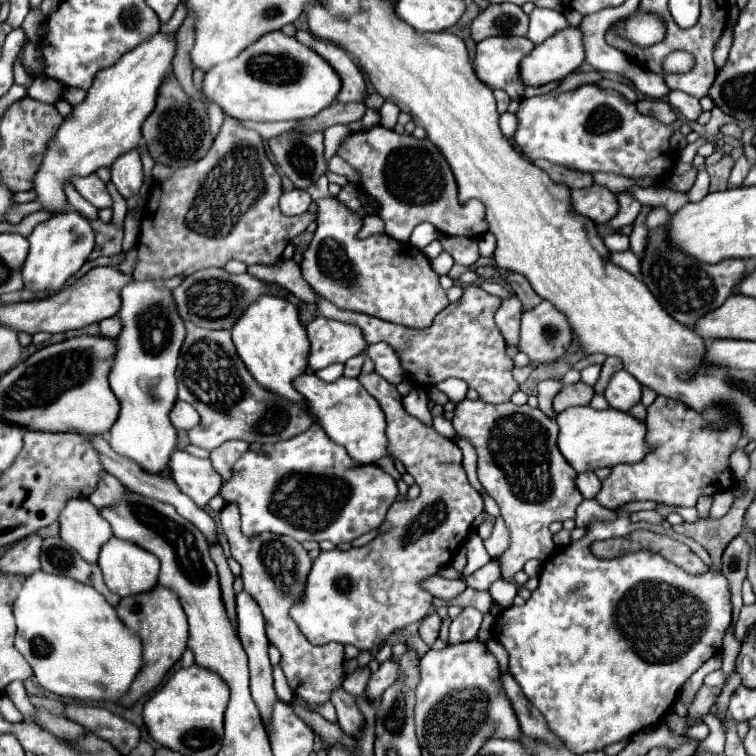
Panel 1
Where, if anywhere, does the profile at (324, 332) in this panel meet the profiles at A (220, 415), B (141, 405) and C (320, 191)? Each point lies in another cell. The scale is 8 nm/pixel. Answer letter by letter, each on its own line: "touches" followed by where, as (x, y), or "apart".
A: apart
B: apart
C: apart

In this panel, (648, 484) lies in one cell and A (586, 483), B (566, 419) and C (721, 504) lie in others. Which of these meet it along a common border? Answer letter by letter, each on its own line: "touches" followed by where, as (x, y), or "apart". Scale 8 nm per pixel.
A: touches (599, 490)
B: touches (644, 455)
C: touches (721, 490)

